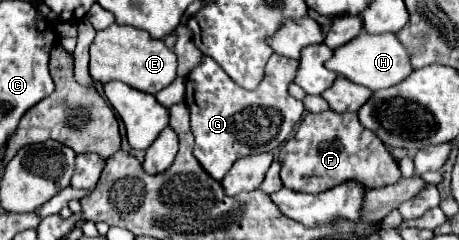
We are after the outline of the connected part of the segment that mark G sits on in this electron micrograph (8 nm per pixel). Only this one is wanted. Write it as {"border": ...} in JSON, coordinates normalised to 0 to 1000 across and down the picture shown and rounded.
{"border":[[[593,225],[584,267],[580,267],[580,317],[575,317],[571,350],[558,375],[523,367],[479,283],[479,267],[471,267],[471,250],[462,250],[458,233],[444,233],[440,258],[427,283],[414,292],[414,308],[405,317],[405,433],[414,442],[414,525],[418,525],[418,558],[423,558],[423,583],[427,583],[423,650],[436,675],[436,692],[466,750],[484,750],[488,725],[505,700],[505,683],[519,658],[532,658],[532,650],[545,650],[545,642],[593,633],[614,592],[623,592],[632,575],[641,525],[649,517],[649,500],[662,467],[662,433],[654,417],[641,417],[627,392],[627,350],[641,333],[645,275],[649,275],[649,250]]]}

